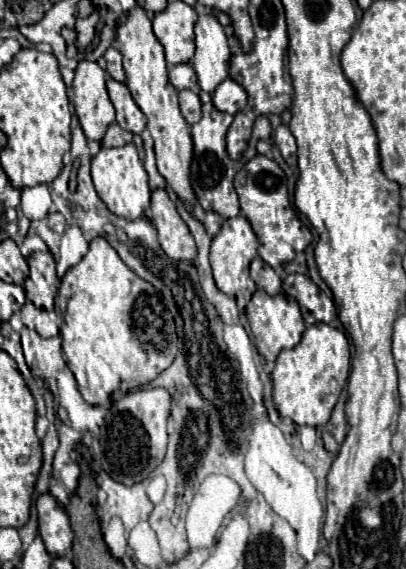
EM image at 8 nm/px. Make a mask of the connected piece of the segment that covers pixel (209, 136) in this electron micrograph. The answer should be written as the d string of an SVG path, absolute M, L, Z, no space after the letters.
M210 103L202 105L202 119L192 125L192 141L194 141L194 155L190 163L190 183L194 189L194 195L198 203L204 207L204 211L214 211L220 213L222 217L236 217L240 213L238 197L234 191L234 175L242 165L232 163L228 159L226 147L224 147L224 135L230 127L230 115L216 111L214 107L210 109Z

